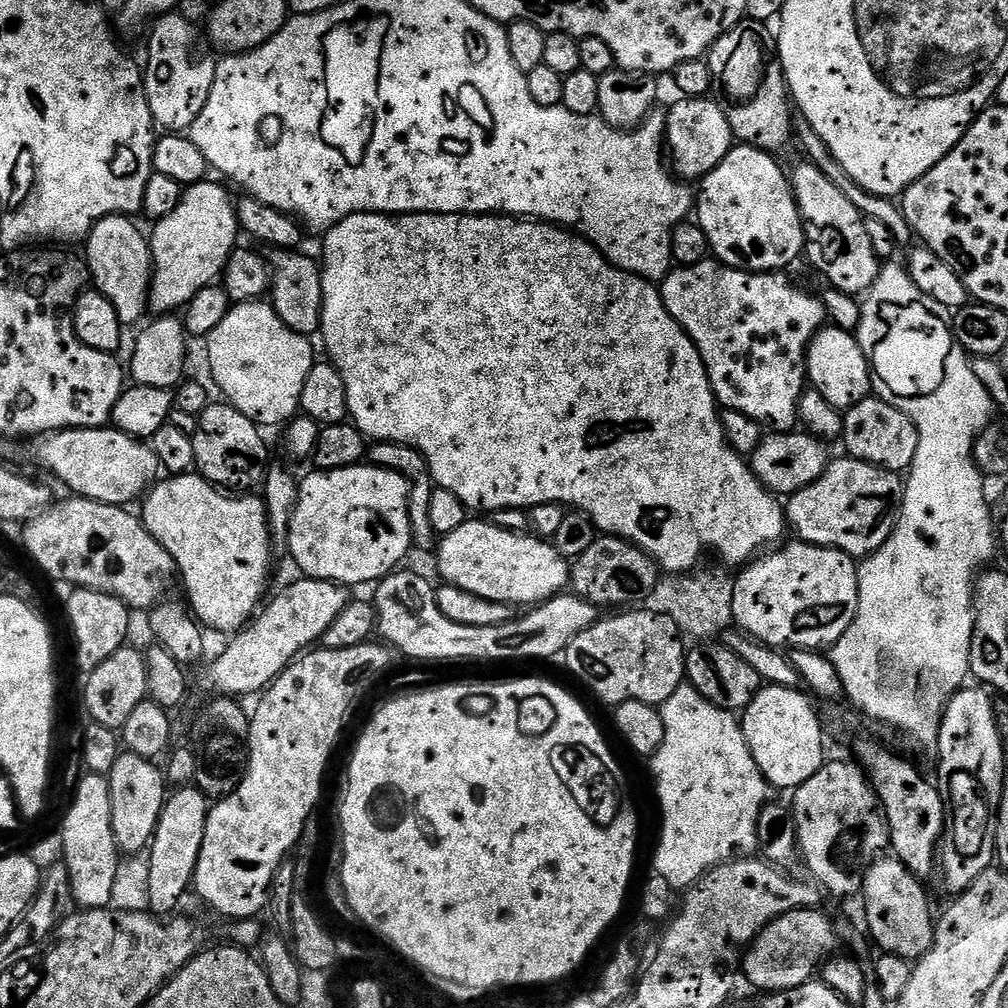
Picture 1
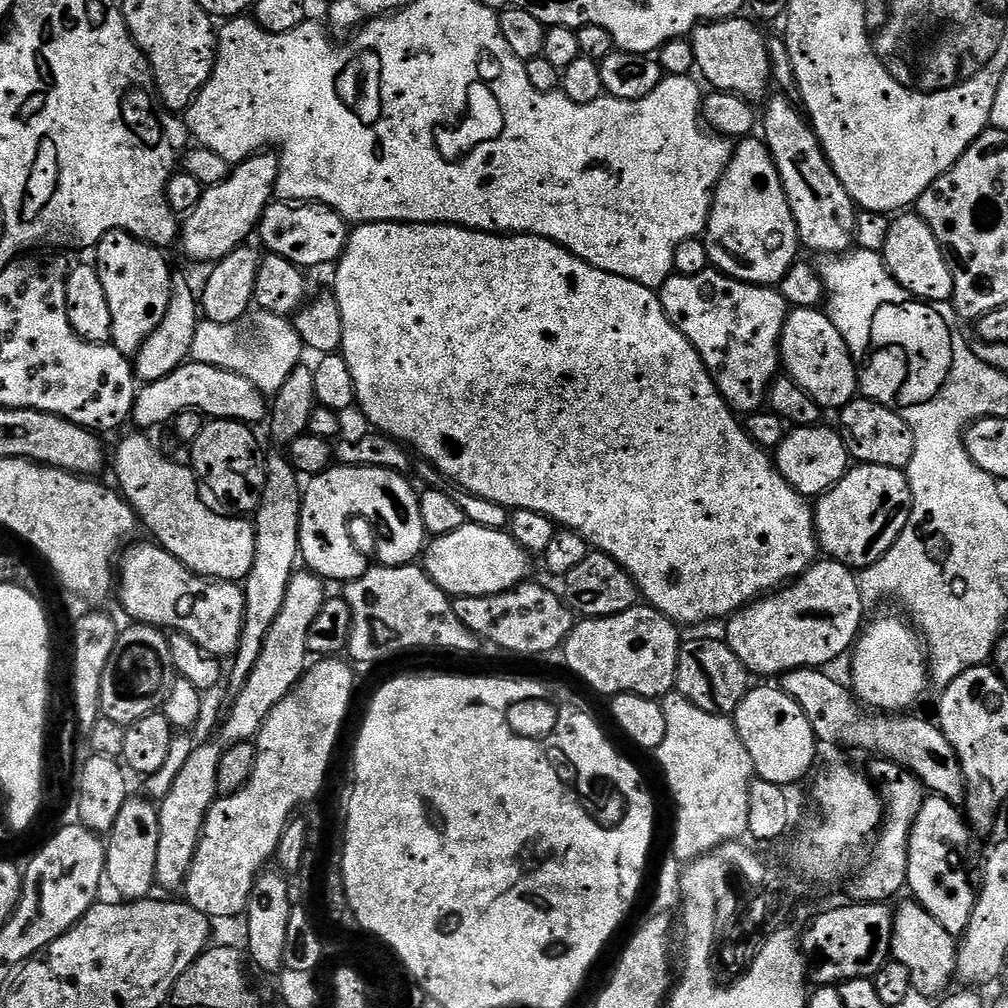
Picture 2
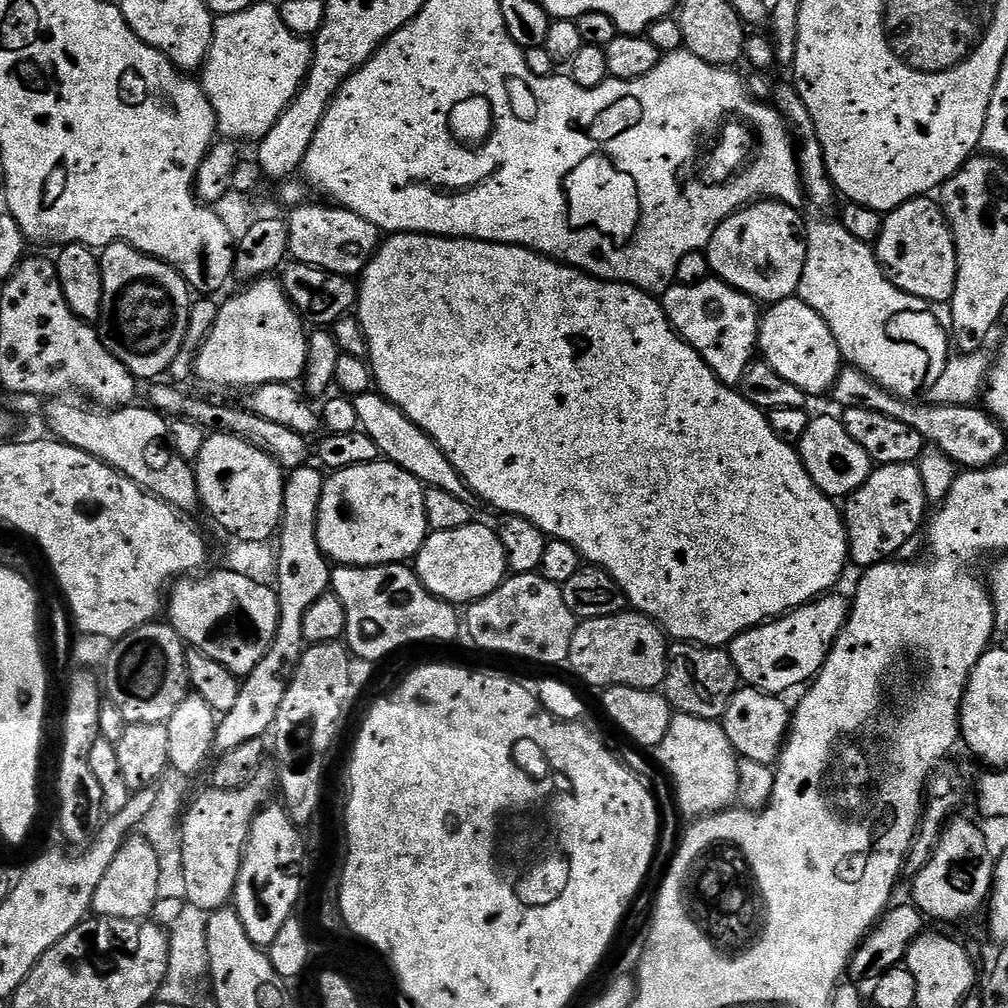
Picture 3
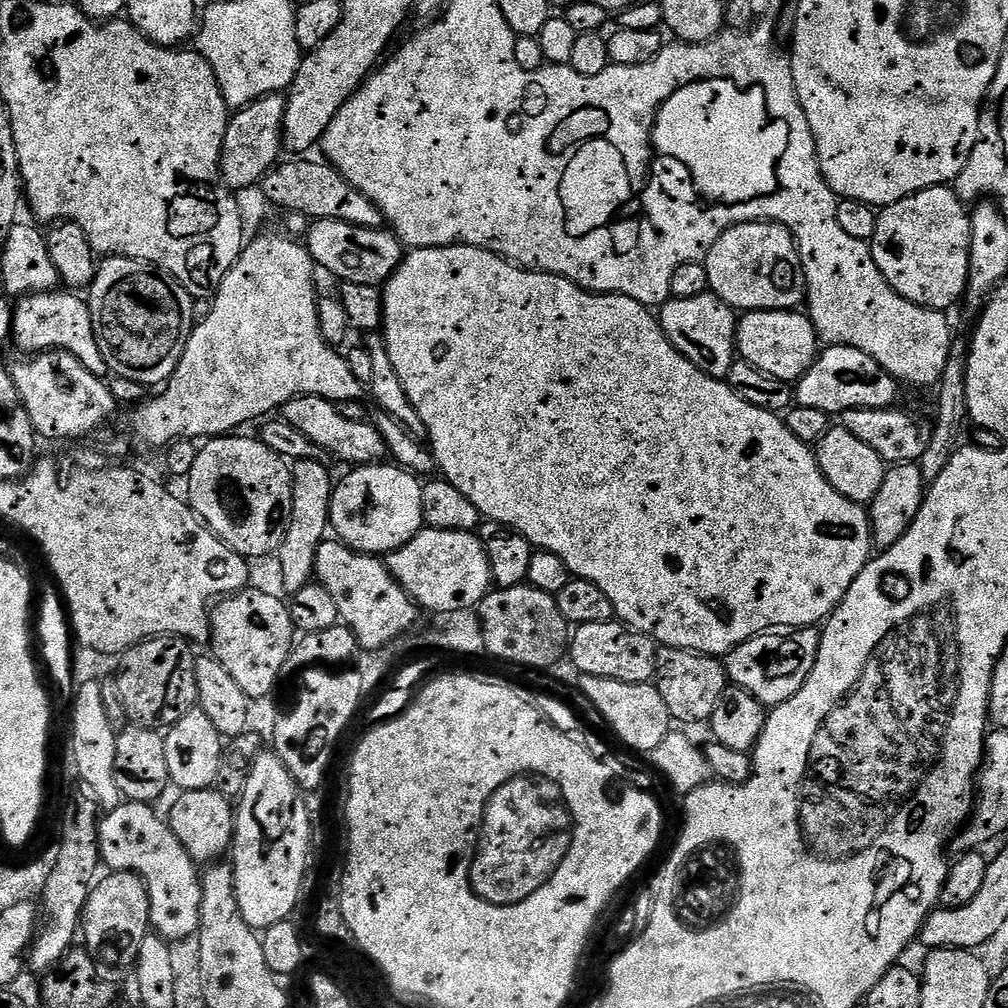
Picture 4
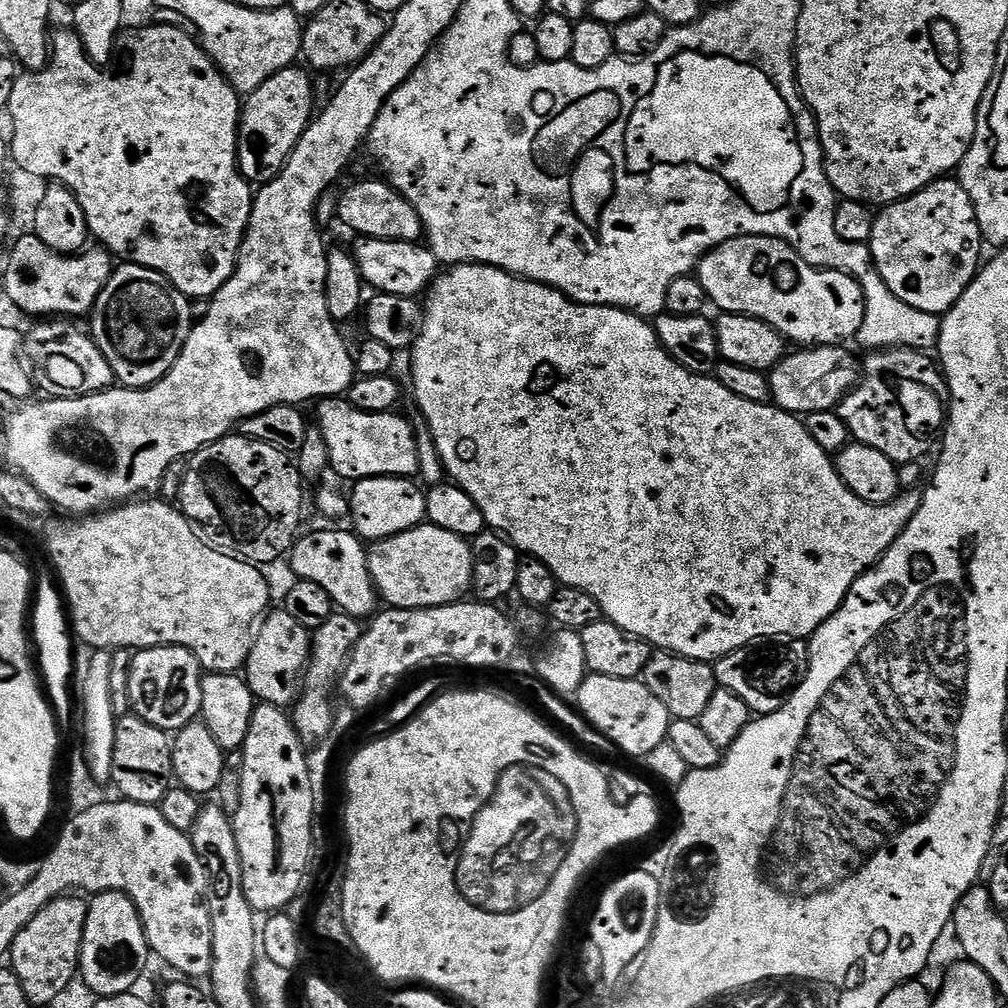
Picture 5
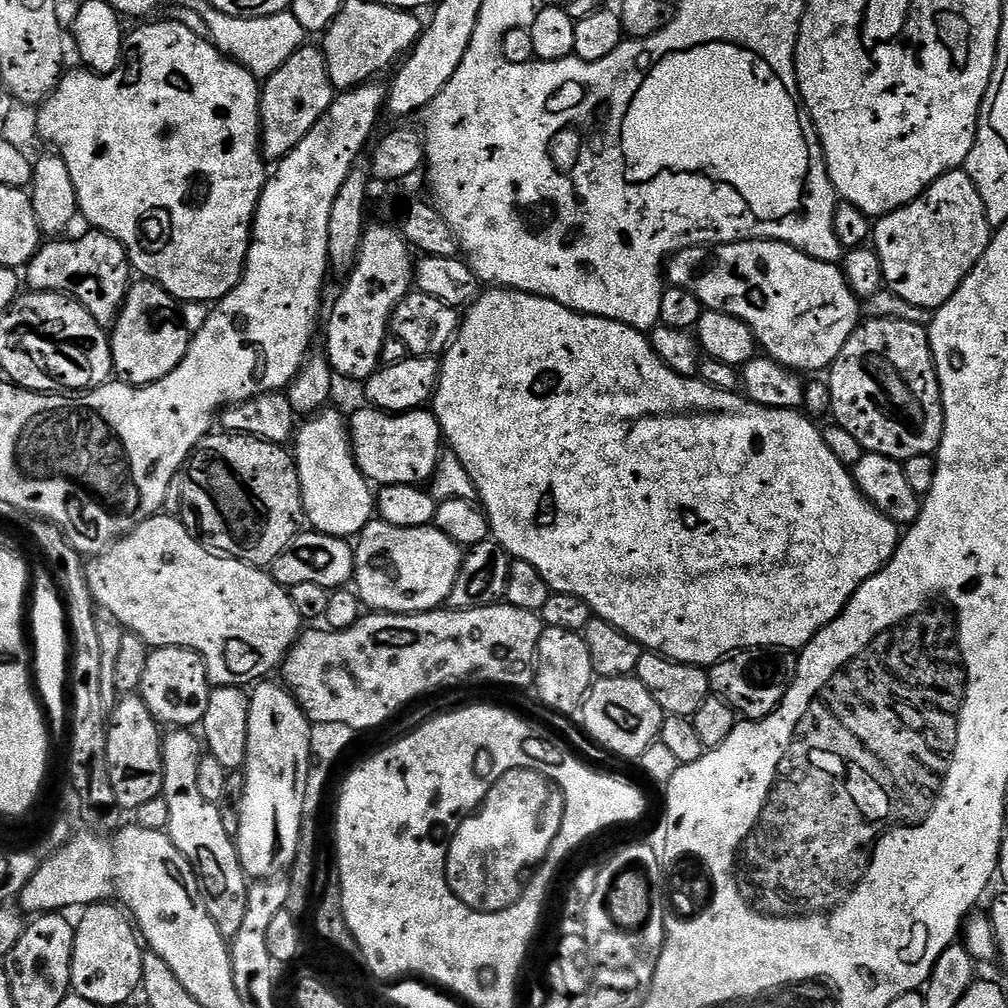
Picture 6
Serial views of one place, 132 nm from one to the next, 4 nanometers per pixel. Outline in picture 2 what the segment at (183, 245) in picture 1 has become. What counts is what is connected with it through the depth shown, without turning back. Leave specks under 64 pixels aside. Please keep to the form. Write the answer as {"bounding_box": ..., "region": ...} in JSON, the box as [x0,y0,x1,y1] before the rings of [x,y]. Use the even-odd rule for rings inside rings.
{"bounding_box":[182,150,280,266],"region":[[[261,150],[249,160],[244,160],[229,171],[228,177],[220,184],[205,187],[202,198],[193,212],[188,213],[182,224],[182,244],[184,252],[192,260],[201,260],[204,266],[226,258],[234,249],[241,247],[248,235],[257,231],[266,206],[273,203],[276,179],[280,173],[280,158],[275,151]]]}

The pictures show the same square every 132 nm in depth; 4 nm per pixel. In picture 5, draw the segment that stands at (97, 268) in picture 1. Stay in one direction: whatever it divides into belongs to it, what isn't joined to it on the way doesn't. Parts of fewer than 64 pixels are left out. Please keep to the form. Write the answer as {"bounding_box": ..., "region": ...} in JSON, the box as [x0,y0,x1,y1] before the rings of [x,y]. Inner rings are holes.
{"bounding_box":[90,262,194,388],"region":[[[127,262],[121,263],[106,282],[90,313],[91,320],[91,338],[106,362],[110,362],[113,377],[125,388],[149,388],[151,384],[157,384],[182,354],[182,346],[186,346],[194,323],[189,297],[181,294],[161,272]]]}

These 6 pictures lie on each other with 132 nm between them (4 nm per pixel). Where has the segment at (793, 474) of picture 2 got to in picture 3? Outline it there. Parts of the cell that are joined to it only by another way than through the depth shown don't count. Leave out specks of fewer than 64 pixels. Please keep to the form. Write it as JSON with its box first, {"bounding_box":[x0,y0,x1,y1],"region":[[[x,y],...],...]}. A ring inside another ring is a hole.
{"bounding_box":[798,415,874,498],"region":[[[813,415],[800,439],[798,453],[800,462],[814,486],[818,486],[818,490],[829,498],[851,496],[870,478],[874,469],[866,450],[862,450],[862,446],[858,446],[858,442],[854,442],[854,438],[846,434],[843,419],[837,417],[835,420],[832,416]]]}

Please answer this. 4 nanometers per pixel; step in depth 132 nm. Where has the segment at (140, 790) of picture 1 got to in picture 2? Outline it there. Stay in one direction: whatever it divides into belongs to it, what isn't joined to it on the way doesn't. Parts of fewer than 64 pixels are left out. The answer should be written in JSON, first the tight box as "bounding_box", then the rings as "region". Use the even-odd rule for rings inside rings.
{"bounding_box":[106,798,159,901],"region":[[[130,798],[118,813],[112,831],[107,833],[106,858],[107,883],[117,892],[117,897],[125,901],[143,900],[149,895],[151,888],[157,887],[156,867],[158,866],[158,818],[159,807],[148,798]]]}

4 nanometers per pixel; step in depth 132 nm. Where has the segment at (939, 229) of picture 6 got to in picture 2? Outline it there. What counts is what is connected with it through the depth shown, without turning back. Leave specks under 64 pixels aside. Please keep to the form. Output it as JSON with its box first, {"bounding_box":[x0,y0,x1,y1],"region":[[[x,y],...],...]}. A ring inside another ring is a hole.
{"bounding_box":[882,214,954,302],"region":[[[900,214],[892,220],[890,234],[886,237],[886,246],[882,255],[888,273],[911,296],[916,297],[917,300],[929,302],[951,301],[954,278],[950,274],[942,250],[938,246],[938,238],[934,238],[930,226],[926,226],[926,222],[918,214]]]}

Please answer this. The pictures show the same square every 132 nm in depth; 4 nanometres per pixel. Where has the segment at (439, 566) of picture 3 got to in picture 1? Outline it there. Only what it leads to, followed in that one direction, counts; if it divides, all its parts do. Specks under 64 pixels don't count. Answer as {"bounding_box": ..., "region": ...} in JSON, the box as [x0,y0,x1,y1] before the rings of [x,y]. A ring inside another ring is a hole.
{"bounding_box":[438,518,570,606],"region":[[[469,518],[465,524],[458,526],[458,530],[443,537],[438,544],[439,552],[440,572],[447,583],[456,584],[462,590],[470,590],[470,594],[478,594],[478,598],[486,598],[490,602],[535,606],[561,595],[570,584],[569,561],[565,560],[562,554],[558,554],[555,543],[535,534],[519,536],[507,532],[484,518]]]}

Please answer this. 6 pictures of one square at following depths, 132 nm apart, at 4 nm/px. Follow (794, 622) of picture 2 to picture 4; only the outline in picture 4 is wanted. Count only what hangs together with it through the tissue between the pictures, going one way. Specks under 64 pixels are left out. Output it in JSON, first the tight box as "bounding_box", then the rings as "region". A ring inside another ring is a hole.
{"bounding_box":[726,627,820,706],"region":[[[815,627],[795,629],[785,640],[775,640],[775,635],[756,636],[739,644],[726,657],[729,681],[737,688],[745,688],[759,704],[775,706],[794,698],[814,670],[820,649],[820,632]]]}

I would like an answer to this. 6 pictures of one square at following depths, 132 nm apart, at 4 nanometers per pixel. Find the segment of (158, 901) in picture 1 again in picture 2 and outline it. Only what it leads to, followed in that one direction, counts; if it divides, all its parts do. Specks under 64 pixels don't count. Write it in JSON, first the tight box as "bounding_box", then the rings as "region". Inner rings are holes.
{"bounding_box":[156,570,326,889],"region":[[[298,570],[290,578],[290,586],[286,586],[286,598],[282,601],[282,610],[278,610],[278,618],[274,618],[274,626],[266,634],[266,642],[262,642],[262,654],[258,654],[258,662],[254,662],[254,670],[250,670],[250,678],[246,678],[246,686],[242,686],[242,694],[238,694],[231,701],[232,709],[228,712],[228,717],[224,720],[224,725],[220,728],[221,744],[204,744],[193,747],[190,758],[186,758],[186,766],[178,773],[178,778],[174,778],[174,786],[170,786],[170,794],[159,801],[158,807],[160,817],[158,818],[158,866],[156,867],[156,883],[162,889],[176,888],[183,889],[184,883],[188,880],[190,866],[194,862],[194,854],[200,845],[200,833],[204,831],[204,823],[208,817],[208,812],[218,799],[216,783],[218,782],[218,762],[222,758],[225,746],[231,746],[241,742],[251,741],[260,732],[260,727],[266,722],[270,710],[286,698],[296,683],[302,679],[306,669],[310,664],[310,653],[306,634],[310,634],[310,625],[314,623],[314,617],[318,610],[322,610],[326,599],[325,581],[311,570]]]}

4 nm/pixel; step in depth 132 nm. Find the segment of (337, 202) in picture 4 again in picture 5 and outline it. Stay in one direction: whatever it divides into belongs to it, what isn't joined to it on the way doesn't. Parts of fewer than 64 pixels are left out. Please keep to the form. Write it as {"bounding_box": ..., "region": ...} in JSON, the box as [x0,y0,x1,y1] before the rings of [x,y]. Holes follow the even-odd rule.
{"bounding_box":[338,179,425,244],"region":[[[387,179],[360,180],[357,184],[346,187],[340,193],[338,220],[341,224],[360,238],[378,238],[382,242],[410,242],[411,244],[425,239],[422,218],[418,218],[418,210],[394,190]]]}

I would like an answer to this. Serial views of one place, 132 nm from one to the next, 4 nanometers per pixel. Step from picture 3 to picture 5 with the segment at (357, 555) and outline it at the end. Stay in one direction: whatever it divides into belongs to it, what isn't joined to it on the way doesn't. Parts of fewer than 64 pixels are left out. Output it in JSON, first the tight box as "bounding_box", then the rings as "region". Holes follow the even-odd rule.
{"bounding_box":[350,476,426,542],"region":[[[379,476],[369,480],[357,480],[353,488],[356,489],[350,492],[350,521],[352,520],[353,524],[351,524],[351,527],[356,535],[365,542],[385,540],[391,536],[402,534],[411,528],[419,528],[421,524],[425,523],[424,511],[426,510],[426,502],[424,497],[426,492],[415,479],[403,476]]]}

